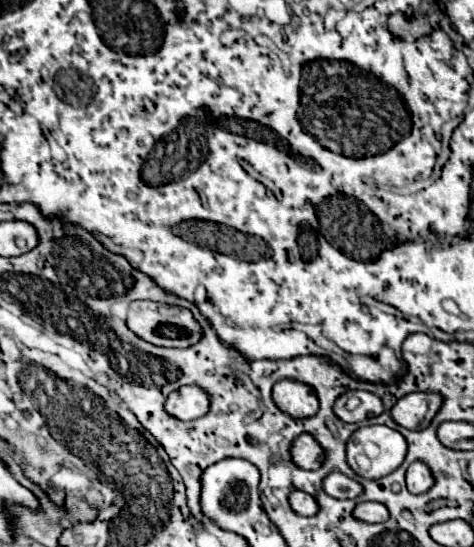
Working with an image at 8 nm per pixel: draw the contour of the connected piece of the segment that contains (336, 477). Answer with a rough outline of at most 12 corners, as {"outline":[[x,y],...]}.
{"outline":[[341,472],[325,476],[323,490],[339,500],[363,492],[355,480]]}

